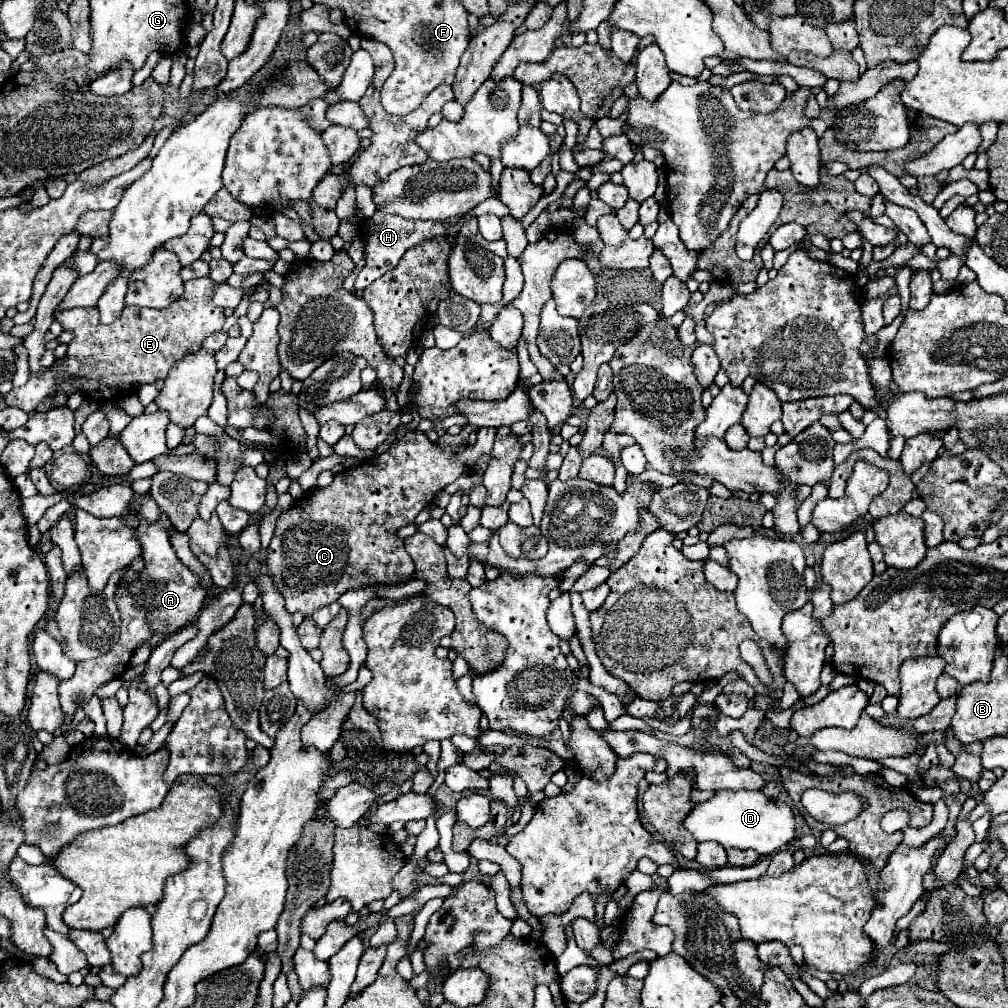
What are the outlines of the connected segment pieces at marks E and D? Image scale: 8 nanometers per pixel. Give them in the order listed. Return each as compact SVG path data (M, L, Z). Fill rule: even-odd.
M210 278L190 280L190 282L184 282L182 298L172 302L168 308L154 310L154 308L126 306L122 310L120 318L116 318L116 322L112 322L110 326L104 326L98 320L96 306L92 306L92 308L72 308L72 310L64 310L64 312L56 314L56 320L62 324L62 328L72 332L72 336L74 336L72 342L68 344L66 356L60 362L54 362L44 374L30 376L30 382L26 386L6 394L4 396L6 404L16 406L24 412L32 412L32 410L36 410L36 406L44 398L54 396L60 390L66 392L66 394L72 394L72 390L80 390L80 392L84 392L84 394L88 394L96 400L118 400L118 396L136 392L134 388L138 388L142 384L152 384L154 378L164 380L168 376L172 364L178 362L178 358L184 358L184 356L196 352L204 338L208 338L210 334L222 330L224 312L222 312L222 308L214 306L212 294L214 294L214 282Z
M718 790L708 802L696 804L682 824L698 842L714 840L724 848L752 848L760 856L770 856L794 840L792 808L784 802L774 802L764 792L754 790Z

